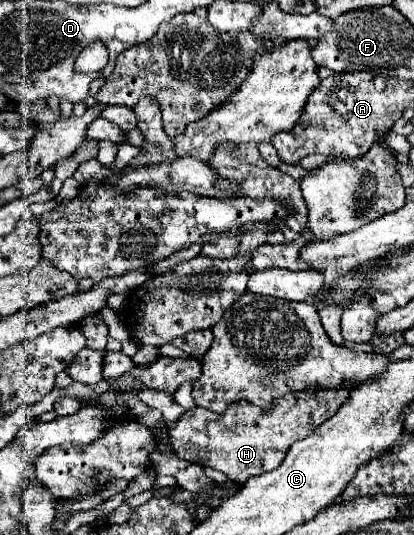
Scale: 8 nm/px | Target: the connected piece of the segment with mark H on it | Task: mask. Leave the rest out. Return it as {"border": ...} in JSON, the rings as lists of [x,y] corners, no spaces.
{"border":[[[323,390],[315,392],[315,396],[307,396],[307,392],[295,392],[285,396],[283,400],[275,400],[275,408],[271,412],[263,412],[247,402],[235,402],[231,408],[219,416],[205,408],[193,408],[185,412],[175,424],[169,426],[171,446],[181,460],[211,466],[229,476],[235,484],[243,484],[247,478],[269,472],[281,464],[287,448],[307,438],[321,422],[323,408],[329,408],[323,394],[349,394],[347,390]]]}

